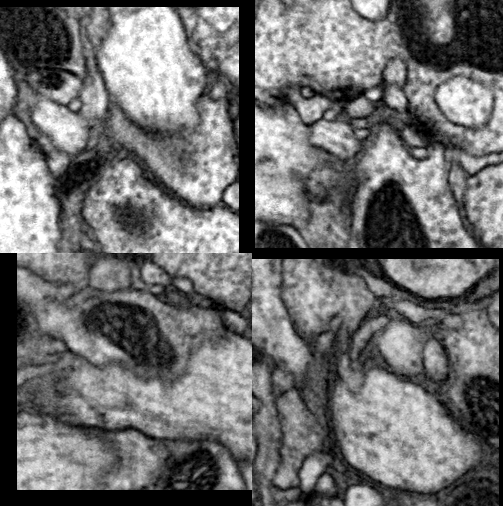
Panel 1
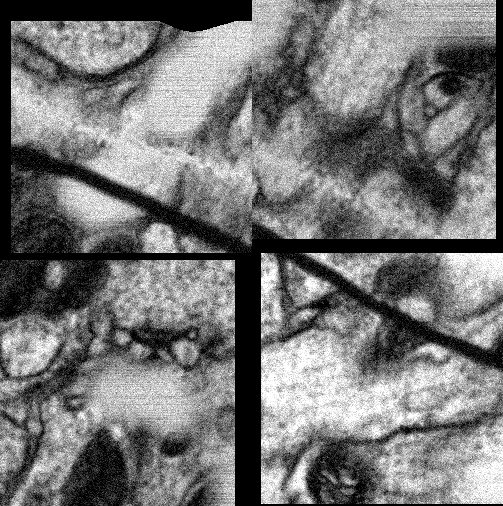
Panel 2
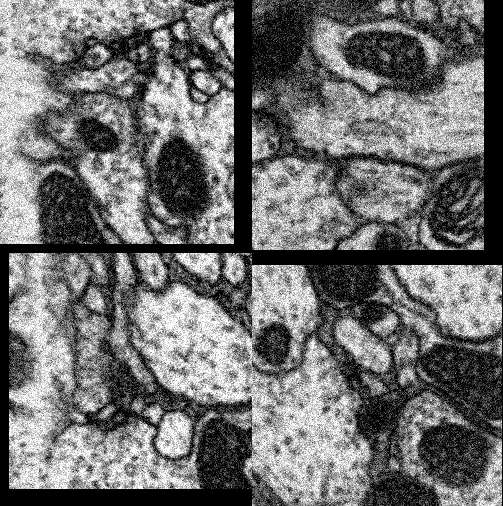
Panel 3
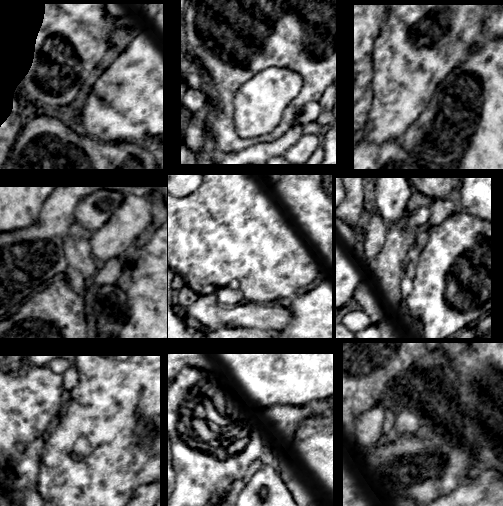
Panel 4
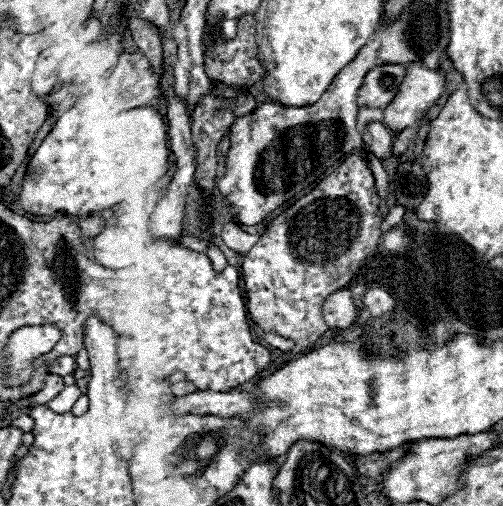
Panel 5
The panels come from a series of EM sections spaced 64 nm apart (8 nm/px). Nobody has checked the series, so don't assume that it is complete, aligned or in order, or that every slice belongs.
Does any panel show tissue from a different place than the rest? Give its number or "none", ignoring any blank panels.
none

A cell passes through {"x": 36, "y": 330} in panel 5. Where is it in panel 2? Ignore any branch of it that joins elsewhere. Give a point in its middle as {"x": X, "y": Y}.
{"x": 29, "y": 348}

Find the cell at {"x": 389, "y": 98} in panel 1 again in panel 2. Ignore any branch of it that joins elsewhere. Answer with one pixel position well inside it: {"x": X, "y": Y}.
{"x": 97, "y": 347}

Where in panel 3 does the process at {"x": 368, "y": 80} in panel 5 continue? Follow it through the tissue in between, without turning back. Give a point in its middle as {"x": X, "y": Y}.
{"x": 379, "y": 318}

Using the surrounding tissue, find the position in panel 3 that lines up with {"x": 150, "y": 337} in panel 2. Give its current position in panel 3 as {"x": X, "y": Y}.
{"x": 133, "y": 41}

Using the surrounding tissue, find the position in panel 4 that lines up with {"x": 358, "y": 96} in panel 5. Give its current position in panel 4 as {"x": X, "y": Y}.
{"x": 70, "y": 218}

